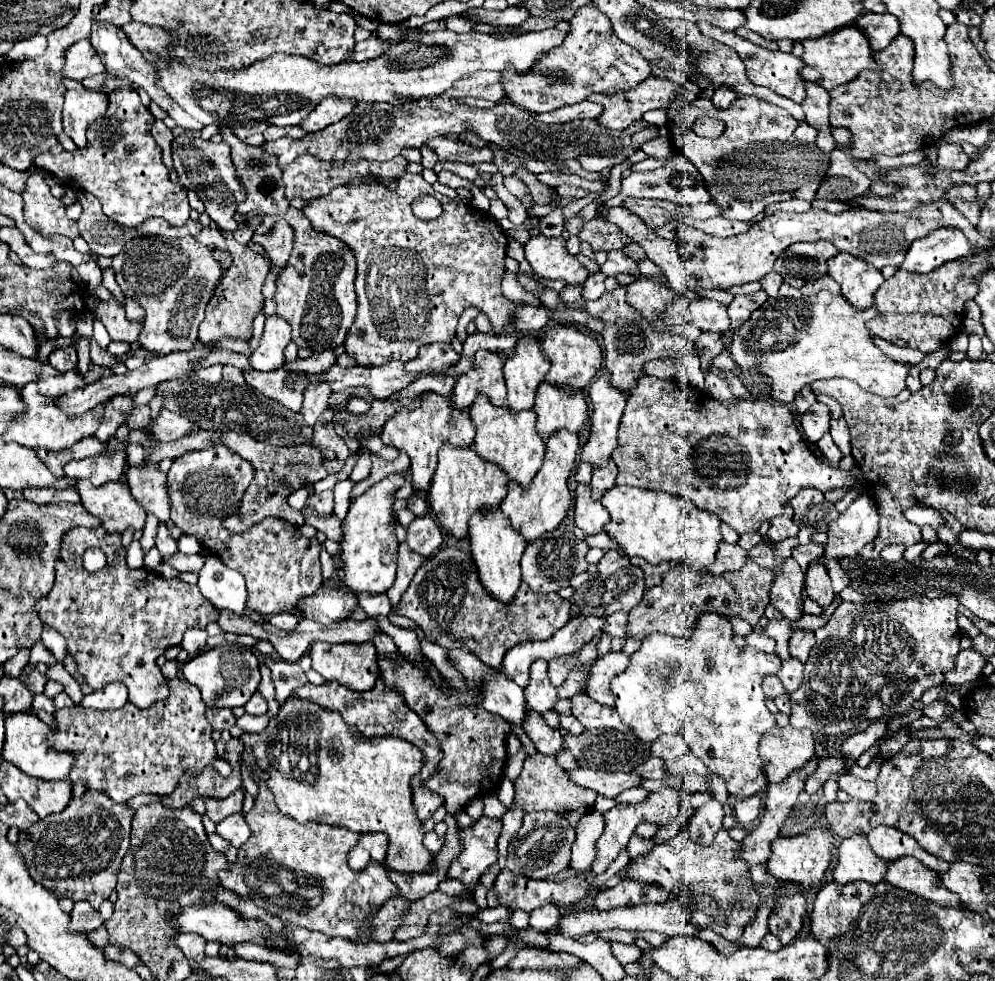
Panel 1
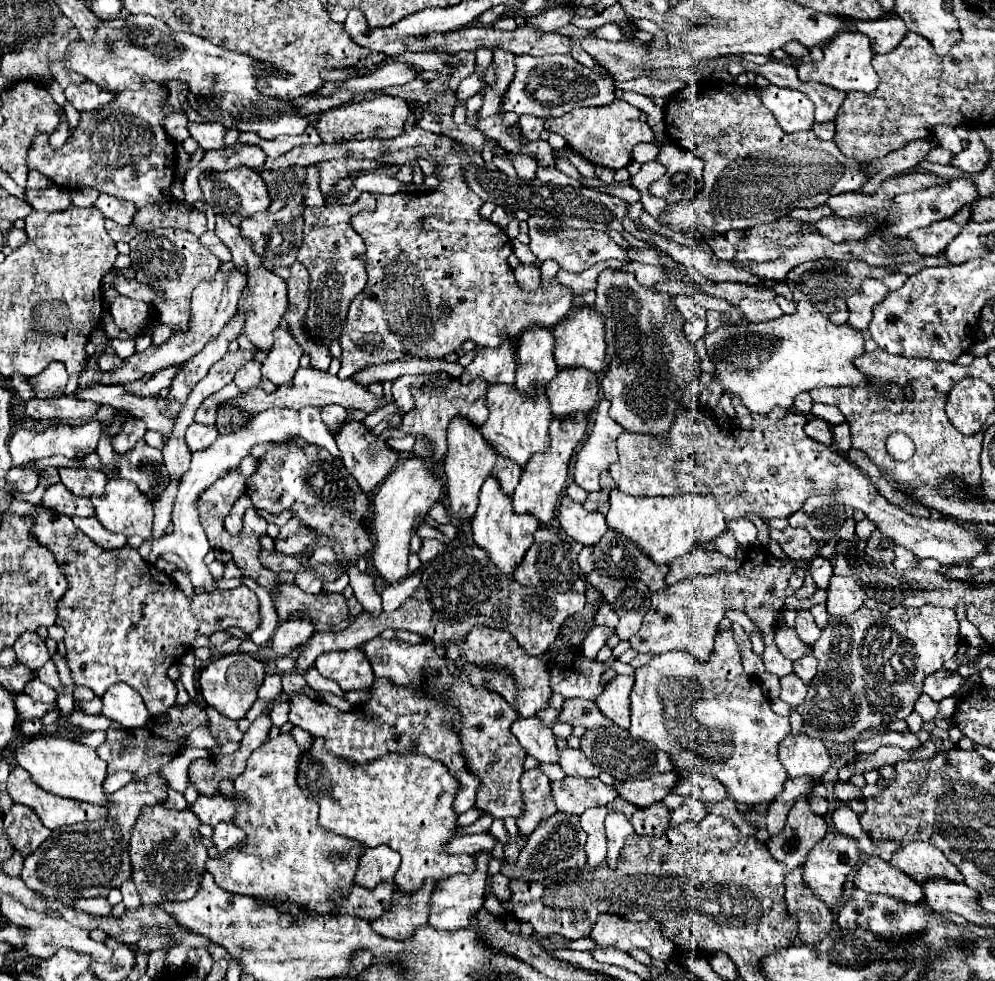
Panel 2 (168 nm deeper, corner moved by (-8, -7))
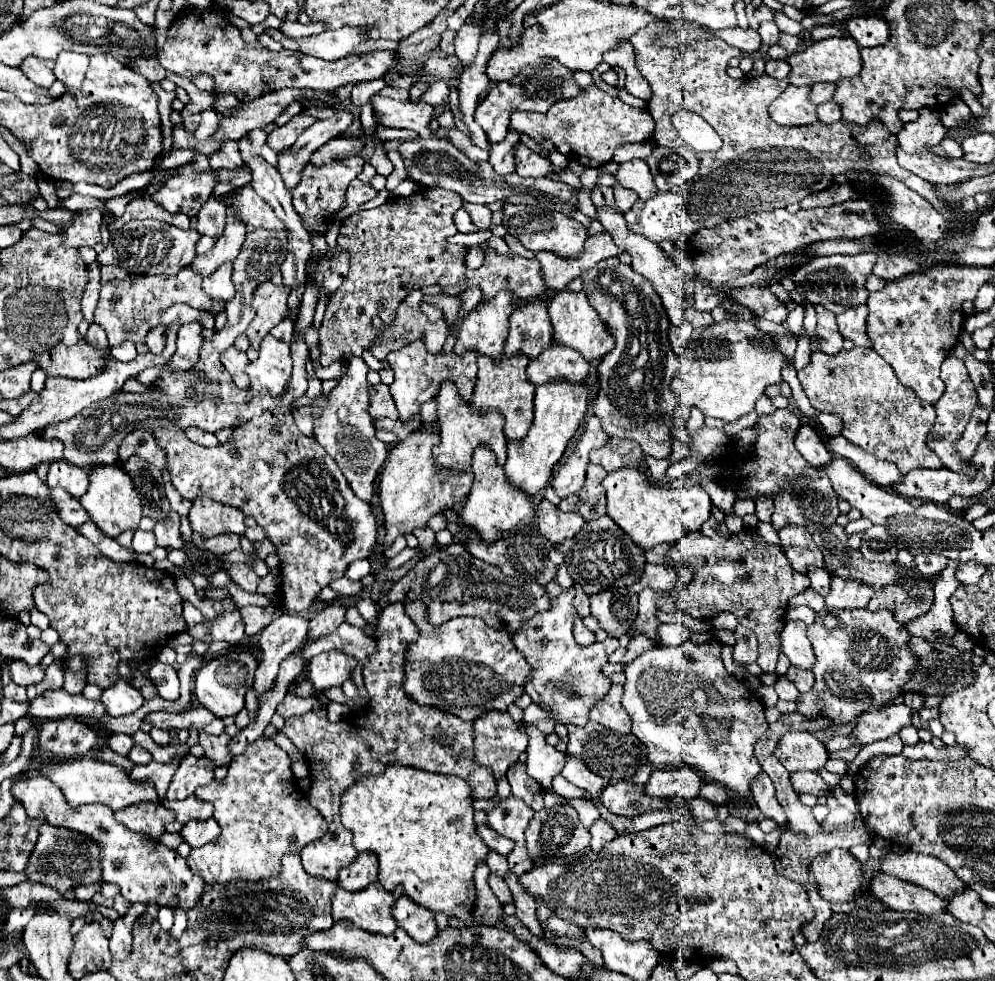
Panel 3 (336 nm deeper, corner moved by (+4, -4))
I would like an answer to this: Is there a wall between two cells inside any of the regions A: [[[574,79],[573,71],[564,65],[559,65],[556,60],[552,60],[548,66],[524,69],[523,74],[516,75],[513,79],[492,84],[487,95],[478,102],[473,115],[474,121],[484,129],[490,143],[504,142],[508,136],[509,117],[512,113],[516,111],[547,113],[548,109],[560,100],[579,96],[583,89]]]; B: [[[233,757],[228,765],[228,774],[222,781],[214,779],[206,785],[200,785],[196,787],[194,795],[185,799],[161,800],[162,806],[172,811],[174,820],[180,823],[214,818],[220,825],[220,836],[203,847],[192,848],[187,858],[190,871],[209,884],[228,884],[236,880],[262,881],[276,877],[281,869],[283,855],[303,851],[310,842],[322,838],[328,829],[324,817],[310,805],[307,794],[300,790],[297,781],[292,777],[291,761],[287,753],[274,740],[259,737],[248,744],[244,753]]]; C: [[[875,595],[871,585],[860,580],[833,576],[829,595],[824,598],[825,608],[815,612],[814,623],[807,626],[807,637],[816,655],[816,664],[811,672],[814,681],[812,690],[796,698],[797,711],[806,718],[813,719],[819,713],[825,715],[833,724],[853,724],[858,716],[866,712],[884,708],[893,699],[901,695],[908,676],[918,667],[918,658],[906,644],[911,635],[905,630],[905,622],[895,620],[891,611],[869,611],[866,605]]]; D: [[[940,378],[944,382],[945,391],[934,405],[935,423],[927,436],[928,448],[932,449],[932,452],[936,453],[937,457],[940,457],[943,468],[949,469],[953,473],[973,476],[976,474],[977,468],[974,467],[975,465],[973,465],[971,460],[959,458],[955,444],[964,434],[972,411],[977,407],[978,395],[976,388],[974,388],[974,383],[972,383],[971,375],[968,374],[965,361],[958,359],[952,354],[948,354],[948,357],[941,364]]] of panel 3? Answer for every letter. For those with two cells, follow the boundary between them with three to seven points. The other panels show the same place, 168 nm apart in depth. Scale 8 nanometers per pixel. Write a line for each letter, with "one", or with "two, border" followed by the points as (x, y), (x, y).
A: one
B: two, border (193, 796), (208, 802), (212, 806), (212, 817)
C: two, border (825, 608), (845, 609), (865, 608)
D: one

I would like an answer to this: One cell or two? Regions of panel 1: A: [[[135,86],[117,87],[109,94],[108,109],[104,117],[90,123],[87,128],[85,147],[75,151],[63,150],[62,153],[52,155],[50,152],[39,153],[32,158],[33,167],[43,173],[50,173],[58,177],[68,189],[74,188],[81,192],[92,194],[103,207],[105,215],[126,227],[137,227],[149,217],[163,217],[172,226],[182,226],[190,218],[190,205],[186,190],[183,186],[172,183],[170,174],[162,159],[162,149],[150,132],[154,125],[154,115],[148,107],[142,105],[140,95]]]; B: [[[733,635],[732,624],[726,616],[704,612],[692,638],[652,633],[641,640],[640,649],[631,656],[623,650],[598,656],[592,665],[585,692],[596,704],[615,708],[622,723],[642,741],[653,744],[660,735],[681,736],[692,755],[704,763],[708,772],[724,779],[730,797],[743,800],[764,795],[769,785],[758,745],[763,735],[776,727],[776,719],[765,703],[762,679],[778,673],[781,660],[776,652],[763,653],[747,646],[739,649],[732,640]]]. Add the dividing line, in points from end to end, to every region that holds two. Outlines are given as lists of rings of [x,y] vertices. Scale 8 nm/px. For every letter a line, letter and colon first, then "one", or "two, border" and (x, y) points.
A: one
B: two, border (629, 656), (626, 668), (610, 681), (615, 707)

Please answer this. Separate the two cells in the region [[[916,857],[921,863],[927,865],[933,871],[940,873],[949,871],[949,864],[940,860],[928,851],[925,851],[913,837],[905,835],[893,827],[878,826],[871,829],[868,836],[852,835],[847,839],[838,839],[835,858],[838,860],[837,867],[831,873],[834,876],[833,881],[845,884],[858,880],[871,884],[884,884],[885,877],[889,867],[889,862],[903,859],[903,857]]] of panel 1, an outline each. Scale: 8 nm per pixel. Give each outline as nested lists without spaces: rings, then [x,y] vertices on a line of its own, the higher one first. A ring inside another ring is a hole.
[[[878,826],[871,829],[867,836],[868,843],[876,855],[885,861],[897,861],[911,856],[919,859],[933,871],[940,873],[949,871],[949,864],[925,851],[913,837],[905,835],[893,827]]]
[[[852,835],[838,839],[835,858],[838,860],[837,867],[831,873],[836,883],[862,880],[875,885],[884,884],[889,861],[872,851],[867,836]]]

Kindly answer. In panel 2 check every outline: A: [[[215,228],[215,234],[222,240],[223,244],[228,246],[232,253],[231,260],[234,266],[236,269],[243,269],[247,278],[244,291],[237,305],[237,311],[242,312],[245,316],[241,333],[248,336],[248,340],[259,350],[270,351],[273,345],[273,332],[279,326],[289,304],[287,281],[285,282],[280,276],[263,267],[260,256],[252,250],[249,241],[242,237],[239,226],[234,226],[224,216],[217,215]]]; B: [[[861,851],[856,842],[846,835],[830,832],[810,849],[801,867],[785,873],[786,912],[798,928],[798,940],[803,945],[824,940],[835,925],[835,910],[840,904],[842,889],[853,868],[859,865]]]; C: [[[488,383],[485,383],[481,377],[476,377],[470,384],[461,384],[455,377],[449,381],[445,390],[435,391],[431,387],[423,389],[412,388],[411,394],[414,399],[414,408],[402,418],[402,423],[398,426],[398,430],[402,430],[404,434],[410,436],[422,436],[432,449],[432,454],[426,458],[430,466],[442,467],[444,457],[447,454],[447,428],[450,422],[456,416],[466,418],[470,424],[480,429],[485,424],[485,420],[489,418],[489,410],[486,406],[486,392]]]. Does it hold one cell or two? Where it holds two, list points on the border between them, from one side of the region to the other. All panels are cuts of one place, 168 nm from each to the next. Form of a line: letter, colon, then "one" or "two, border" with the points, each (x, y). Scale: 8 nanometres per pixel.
A: one
B: two, border (802, 867), (801, 877), (803, 883), (815, 897), (821, 899), (834, 910)
C: one

